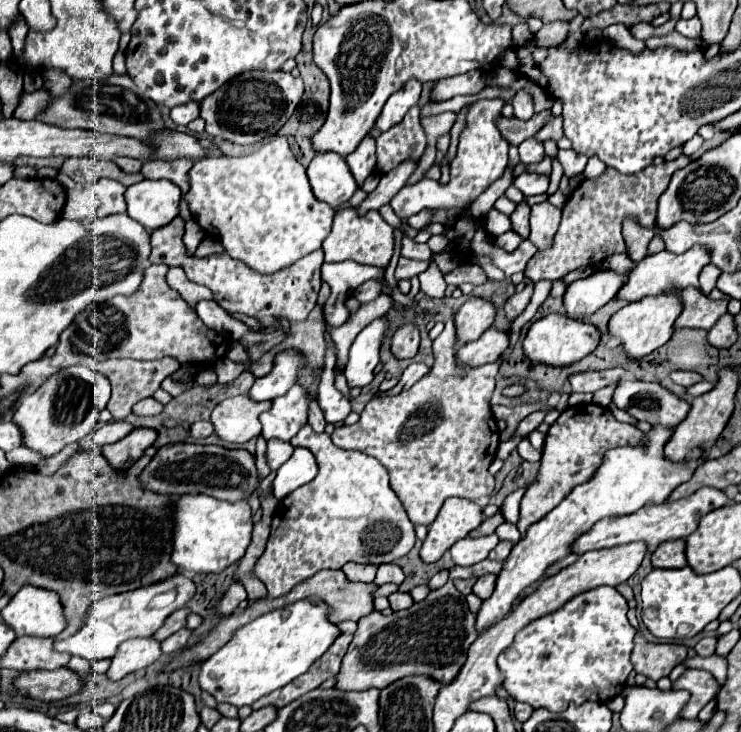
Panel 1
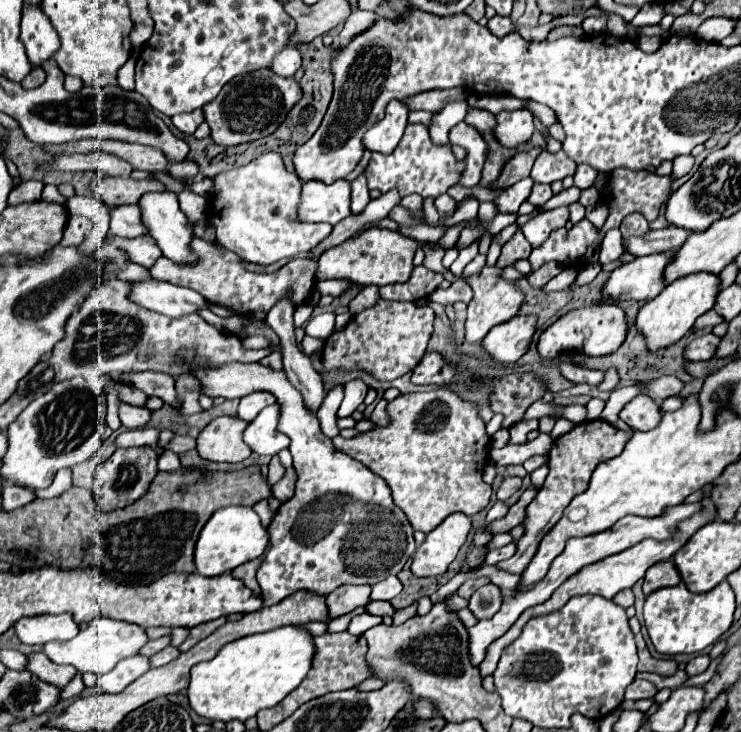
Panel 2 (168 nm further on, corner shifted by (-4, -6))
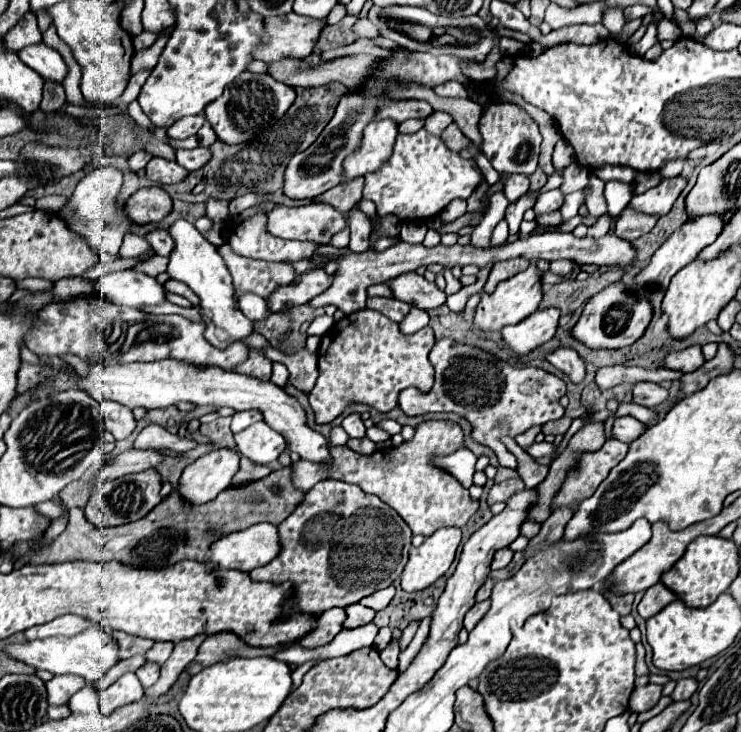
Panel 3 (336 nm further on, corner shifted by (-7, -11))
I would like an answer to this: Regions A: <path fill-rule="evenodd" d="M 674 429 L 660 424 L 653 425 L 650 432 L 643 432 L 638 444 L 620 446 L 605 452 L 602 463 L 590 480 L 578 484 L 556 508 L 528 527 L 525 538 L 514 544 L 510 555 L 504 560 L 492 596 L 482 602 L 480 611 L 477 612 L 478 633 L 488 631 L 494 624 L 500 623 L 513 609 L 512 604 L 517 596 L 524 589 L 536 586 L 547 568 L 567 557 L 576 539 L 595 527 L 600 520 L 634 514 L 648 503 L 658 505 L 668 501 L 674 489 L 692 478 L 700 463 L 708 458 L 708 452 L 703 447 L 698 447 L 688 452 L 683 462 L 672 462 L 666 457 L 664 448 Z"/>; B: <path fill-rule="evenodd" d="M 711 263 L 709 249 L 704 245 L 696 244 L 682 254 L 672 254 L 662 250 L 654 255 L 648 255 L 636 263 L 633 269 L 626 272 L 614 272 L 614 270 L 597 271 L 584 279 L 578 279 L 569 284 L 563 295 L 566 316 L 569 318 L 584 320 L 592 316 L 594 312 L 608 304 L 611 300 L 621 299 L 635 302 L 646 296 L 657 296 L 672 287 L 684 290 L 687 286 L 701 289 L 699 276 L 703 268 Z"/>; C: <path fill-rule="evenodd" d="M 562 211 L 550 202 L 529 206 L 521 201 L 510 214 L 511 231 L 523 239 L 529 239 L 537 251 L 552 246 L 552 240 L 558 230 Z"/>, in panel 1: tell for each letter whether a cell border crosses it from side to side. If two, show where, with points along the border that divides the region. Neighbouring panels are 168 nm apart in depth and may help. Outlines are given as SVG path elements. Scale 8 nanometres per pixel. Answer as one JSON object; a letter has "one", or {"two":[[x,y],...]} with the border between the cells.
{"A":"one","B":{"two":[[631,270],[626,276],[625,282],[616,292],[617,298]]},"C":{"two":[[531,207],[528,216],[529,238]]}}

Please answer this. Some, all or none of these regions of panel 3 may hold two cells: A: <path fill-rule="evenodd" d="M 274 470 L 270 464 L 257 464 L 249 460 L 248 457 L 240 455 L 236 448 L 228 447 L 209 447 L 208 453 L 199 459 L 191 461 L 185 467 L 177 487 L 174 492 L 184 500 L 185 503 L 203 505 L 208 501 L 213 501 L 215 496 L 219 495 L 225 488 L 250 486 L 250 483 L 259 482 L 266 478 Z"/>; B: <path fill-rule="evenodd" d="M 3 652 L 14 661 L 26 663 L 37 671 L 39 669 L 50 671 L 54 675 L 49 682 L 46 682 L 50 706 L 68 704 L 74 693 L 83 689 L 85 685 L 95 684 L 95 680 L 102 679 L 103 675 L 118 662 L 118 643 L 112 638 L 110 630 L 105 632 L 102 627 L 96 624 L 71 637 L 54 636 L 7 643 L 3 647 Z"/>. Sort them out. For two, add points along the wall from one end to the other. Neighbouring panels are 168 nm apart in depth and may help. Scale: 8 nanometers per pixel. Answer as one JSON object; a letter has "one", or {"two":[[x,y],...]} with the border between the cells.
{"A":{"two":[[240,455],[238,468],[230,479],[229,486]]},"B":{"two":[[54,675],[76,674],[88,683]]}}

